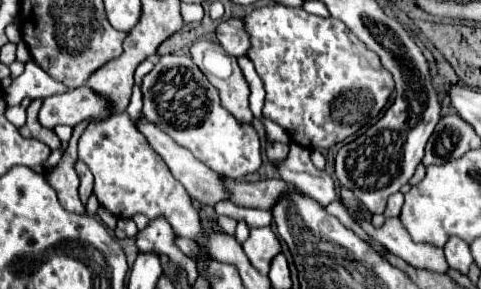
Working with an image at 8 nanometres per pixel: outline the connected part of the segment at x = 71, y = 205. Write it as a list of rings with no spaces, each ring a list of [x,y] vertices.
[[[88,121],[80,123],[74,127],[74,135],[66,147],[66,153],[64,157],[60,159],[60,163],[50,171],[46,173],[50,185],[56,189],[58,193],[58,199],[60,199],[60,205],[64,205],[66,211],[70,213],[78,213],[78,215],[84,215],[86,213],[86,207],[84,203],[80,201],[78,197],[78,175],[74,171],[74,161],[76,161],[76,143],[78,143],[78,137],[80,133],[84,131],[84,127],[88,125]]]

